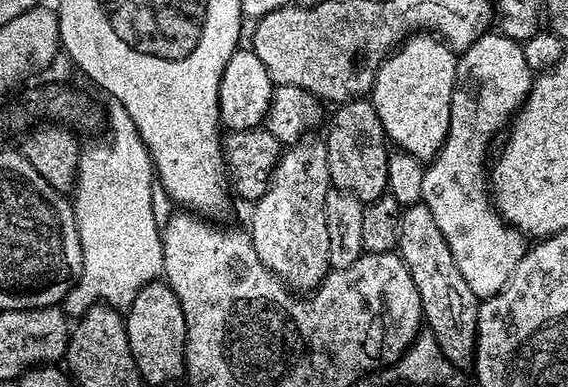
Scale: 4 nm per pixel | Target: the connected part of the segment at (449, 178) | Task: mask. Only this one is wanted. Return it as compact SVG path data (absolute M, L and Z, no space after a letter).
M484 33L469 49L457 56L456 81L452 89L452 105L450 106L450 128L446 140L438 154L429 160L423 173L423 191L421 202L432 209L432 217L436 221L440 233L444 233L444 241L448 241L448 249L452 249L452 257L464 281L468 281L468 289L476 293L479 300L487 299L489 295L500 293L512 277L516 265L526 255L528 250L527 236L510 226L494 206L494 200L488 186L488 159L490 142L494 135L501 136L511 122L512 113L526 100L532 82L532 72L524 57L522 43L518 39L509 39L501 33Z

